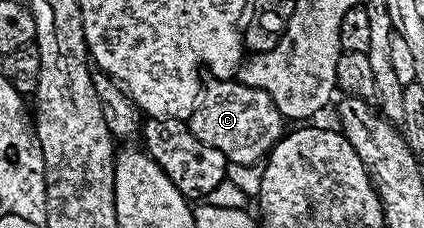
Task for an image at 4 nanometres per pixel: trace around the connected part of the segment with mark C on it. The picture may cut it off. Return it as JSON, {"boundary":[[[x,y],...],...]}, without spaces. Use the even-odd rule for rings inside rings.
{"boundary":[[[236,79],[211,80],[205,86],[193,115],[188,122],[192,135],[208,147],[216,147],[229,163],[257,165],[269,154],[274,144],[284,136],[284,118],[262,89],[248,87]]]}

